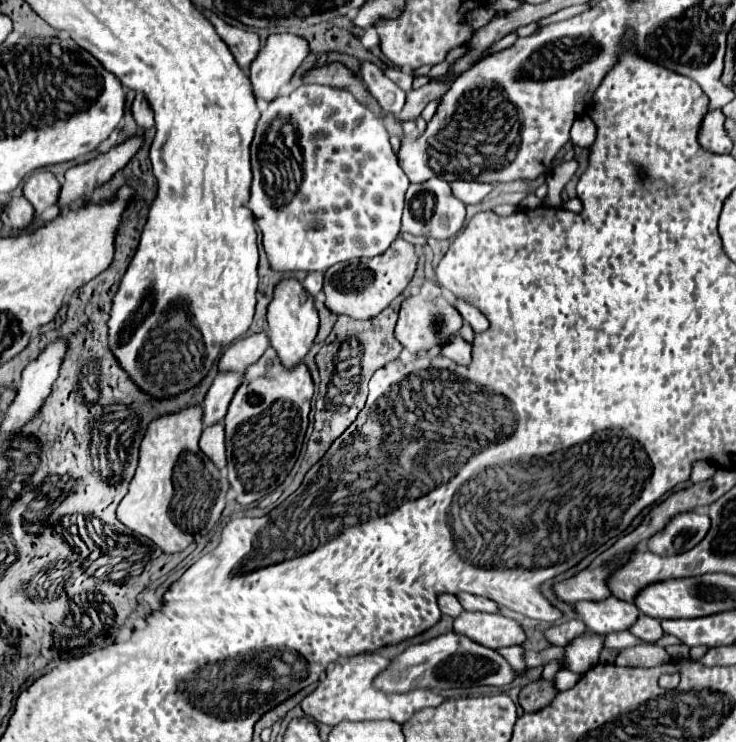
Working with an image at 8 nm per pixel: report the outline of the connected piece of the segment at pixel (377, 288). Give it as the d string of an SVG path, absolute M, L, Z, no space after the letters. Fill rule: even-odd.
M396 238L388 252L374 256L372 260L348 260L326 270L324 294L326 306L334 314L346 314L356 320L370 320L378 316L388 304L408 286L418 264L416 248L402 238Z

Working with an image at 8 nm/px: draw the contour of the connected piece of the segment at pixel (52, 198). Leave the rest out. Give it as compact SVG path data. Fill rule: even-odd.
M34 172L26 184L24 184L24 196L32 202L32 206L36 208L36 212L40 214L42 210L46 210L48 206L54 206L58 200L58 192L60 192L60 182L58 178L48 172Z

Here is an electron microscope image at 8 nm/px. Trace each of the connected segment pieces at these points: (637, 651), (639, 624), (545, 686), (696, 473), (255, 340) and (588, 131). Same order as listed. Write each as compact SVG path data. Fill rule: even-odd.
M646 644L624 648L618 656L618 666L650 668L670 661L671 657L664 648Z
M640 614L638 620L630 626L630 632L632 632L636 638L646 640L646 642L656 642L658 638L662 638L660 620L650 618L650 616L644 616L644 614Z
M538 678L530 684L526 684L520 690L520 706L524 708L524 712L536 712L540 708L544 708L550 700L554 700L558 694L558 688L554 684L554 680L544 680Z
M698 460L696 464L692 464L692 474L690 480L692 482L700 482L700 480L708 480L714 474L714 464L708 460Z
M266 334L240 338L232 346L228 346L222 358L218 360L218 372L244 372L246 366L254 364L266 352L266 348L268 348Z
M578 116L572 126L572 142L580 148L588 148L596 138L596 124L590 116Z

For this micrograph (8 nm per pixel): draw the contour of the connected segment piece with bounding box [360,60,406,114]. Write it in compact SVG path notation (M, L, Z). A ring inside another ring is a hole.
M362 60L360 62L360 72L362 72L364 82L368 84L370 94L382 104L382 108L386 112L390 112L390 114L398 114L402 110L402 106L404 106L406 94L392 80L388 80L384 76L384 72L372 62Z

